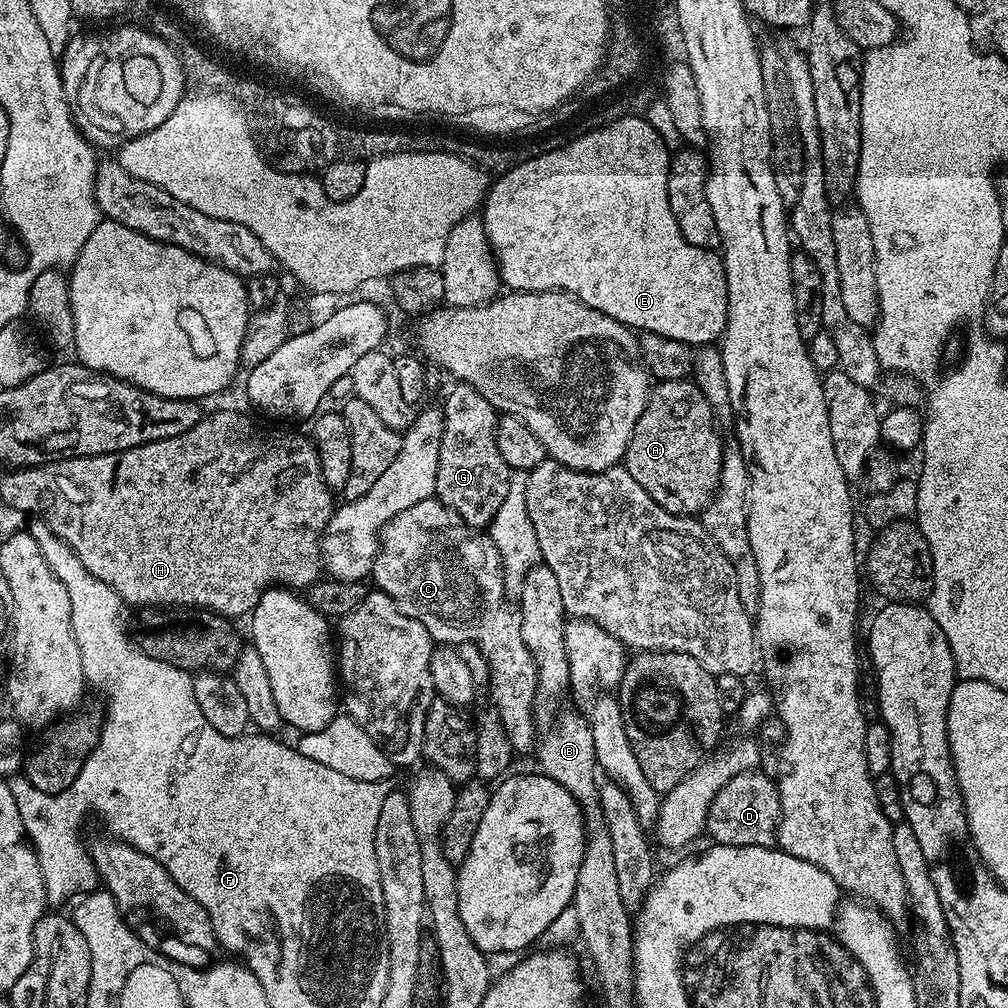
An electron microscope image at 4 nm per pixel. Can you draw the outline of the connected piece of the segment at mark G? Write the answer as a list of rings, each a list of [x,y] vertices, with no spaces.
[[[463,382],[451,385],[448,397],[442,403],[444,429],[442,430],[441,450],[438,455],[438,470],[435,499],[442,501],[454,514],[458,514],[477,530],[489,527],[498,514],[498,506],[510,490],[513,469],[498,450],[496,441],[496,408],[474,390],[474,386]]]

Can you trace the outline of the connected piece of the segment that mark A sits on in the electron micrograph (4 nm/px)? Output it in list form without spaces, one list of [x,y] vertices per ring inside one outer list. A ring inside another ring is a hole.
[[[691,379],[661,380],[648,393],[648,405],[634,426],[622,464],[628,473],[675,516],[695,517],[712,501],[722,470],[725,441],[716,429],[717,413]]]

